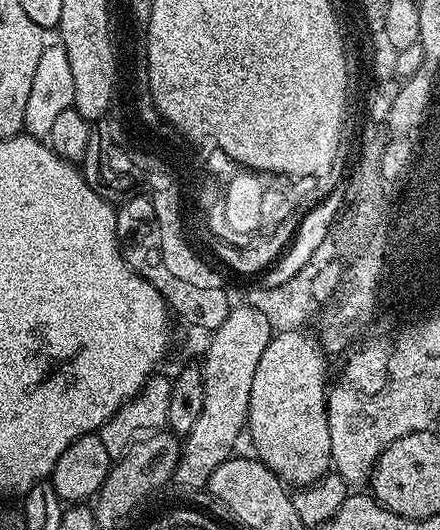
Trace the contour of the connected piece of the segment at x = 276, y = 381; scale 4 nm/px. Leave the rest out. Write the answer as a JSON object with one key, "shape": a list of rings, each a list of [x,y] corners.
{"shape":[[[286,330],[271,337],[252,380],[247,429],[254,452],[283,483],[298,488],[321,481],[332,466],[325,358],[322,343],[313,333]]]}

